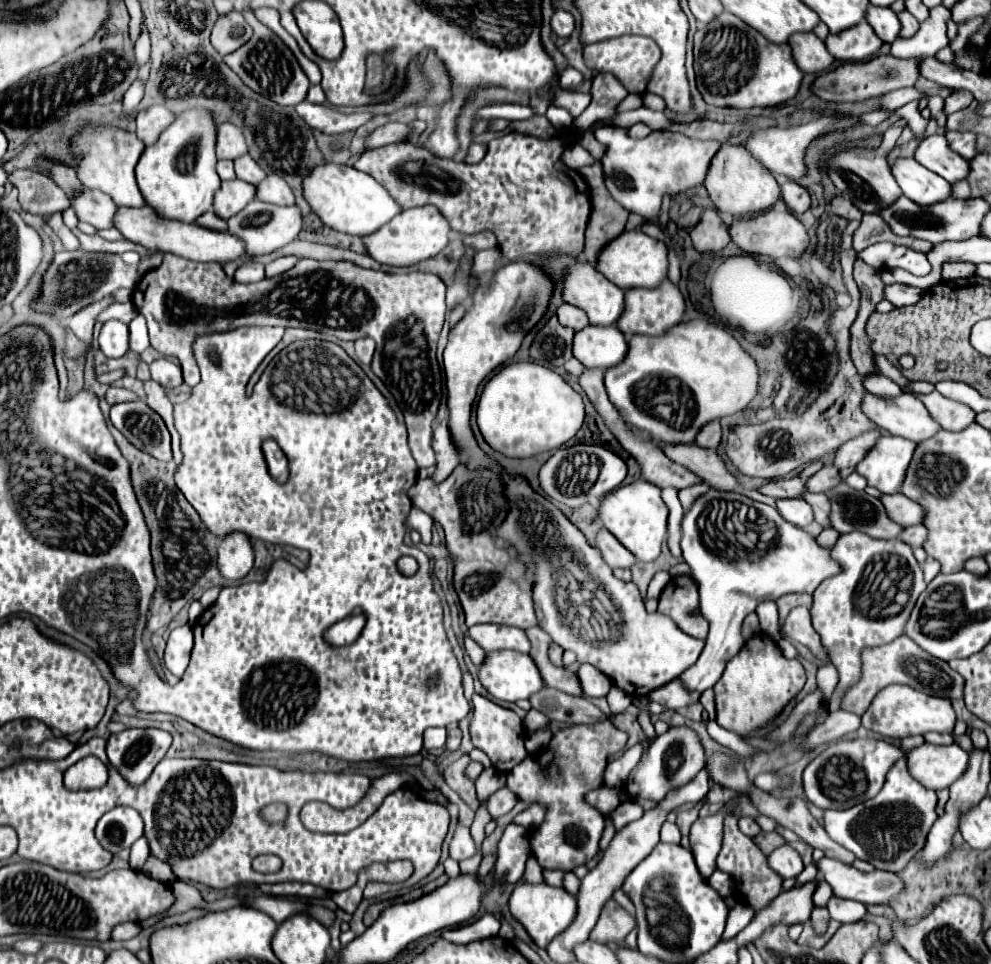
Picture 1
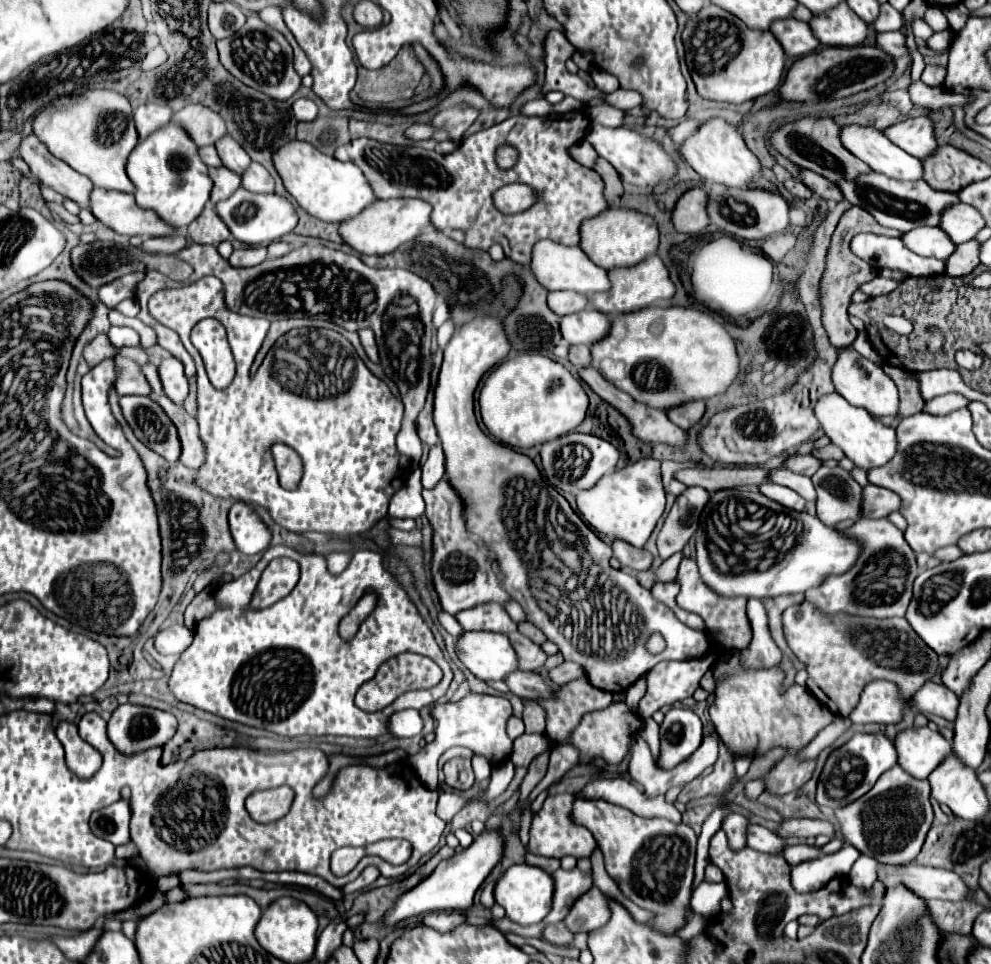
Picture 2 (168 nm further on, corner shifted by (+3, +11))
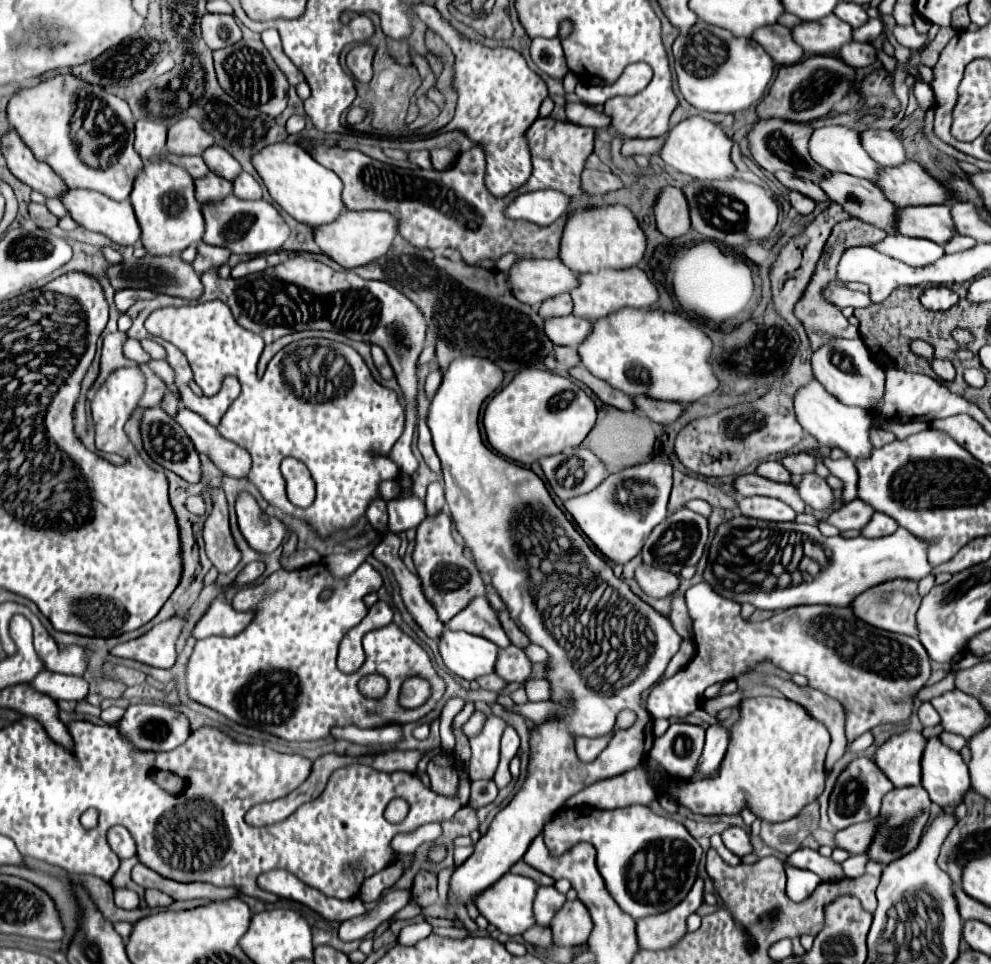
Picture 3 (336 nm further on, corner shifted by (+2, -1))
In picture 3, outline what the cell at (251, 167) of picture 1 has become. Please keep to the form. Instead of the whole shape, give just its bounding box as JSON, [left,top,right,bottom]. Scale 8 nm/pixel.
[202,146,242,180]

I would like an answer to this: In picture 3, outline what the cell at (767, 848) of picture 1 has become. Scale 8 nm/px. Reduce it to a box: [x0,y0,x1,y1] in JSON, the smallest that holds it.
[836,818,882,854]

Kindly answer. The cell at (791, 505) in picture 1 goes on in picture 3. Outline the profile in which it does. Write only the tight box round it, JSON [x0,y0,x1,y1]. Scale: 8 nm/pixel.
[738,496,796,522]

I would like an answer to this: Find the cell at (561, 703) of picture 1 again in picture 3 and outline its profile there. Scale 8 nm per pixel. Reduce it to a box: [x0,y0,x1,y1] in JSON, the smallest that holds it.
[476,674,506,692]

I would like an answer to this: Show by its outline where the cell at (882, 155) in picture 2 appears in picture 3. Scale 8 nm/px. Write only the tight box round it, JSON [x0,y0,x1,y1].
[808,126,882,180]

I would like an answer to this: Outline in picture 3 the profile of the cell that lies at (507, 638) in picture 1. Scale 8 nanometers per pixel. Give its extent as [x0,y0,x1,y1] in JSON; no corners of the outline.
[448,596,510,648]

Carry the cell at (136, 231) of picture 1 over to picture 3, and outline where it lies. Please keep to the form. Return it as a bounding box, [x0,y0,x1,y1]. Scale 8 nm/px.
[62,188,140,244]

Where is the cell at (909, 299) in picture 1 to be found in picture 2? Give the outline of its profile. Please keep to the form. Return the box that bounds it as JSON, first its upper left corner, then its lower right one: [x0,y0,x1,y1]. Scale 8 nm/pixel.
[861,276,899,296]

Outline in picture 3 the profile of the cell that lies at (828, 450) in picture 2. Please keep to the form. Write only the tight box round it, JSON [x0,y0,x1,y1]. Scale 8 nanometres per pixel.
[780,454,816,474]

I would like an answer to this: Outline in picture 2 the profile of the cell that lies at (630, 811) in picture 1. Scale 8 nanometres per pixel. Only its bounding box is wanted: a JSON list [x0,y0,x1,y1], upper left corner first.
[573,798,697,936]

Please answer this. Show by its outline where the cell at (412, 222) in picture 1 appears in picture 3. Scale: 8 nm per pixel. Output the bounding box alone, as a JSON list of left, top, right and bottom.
[312,210,398,268]

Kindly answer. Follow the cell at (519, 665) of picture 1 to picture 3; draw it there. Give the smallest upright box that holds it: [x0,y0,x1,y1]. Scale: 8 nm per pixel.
[438,628,498,680]

